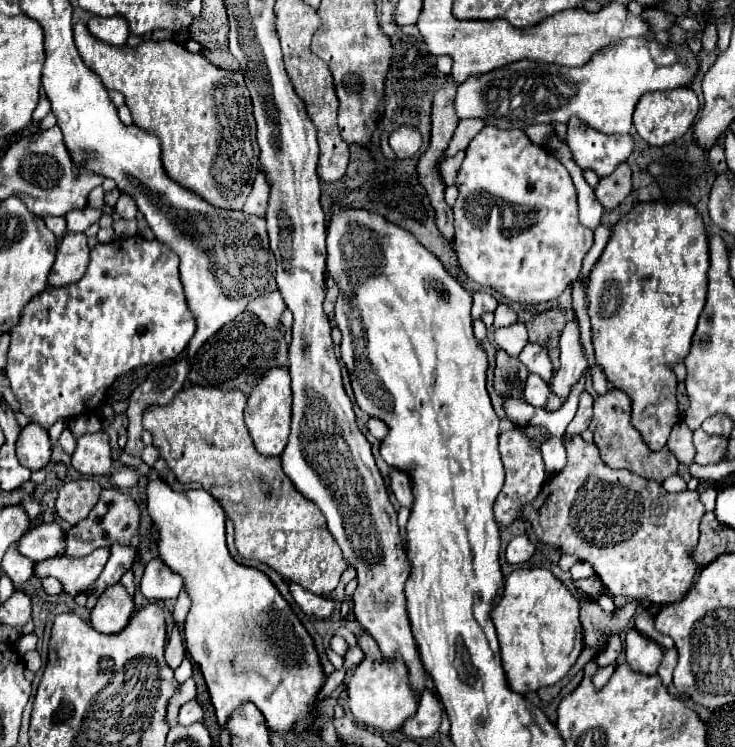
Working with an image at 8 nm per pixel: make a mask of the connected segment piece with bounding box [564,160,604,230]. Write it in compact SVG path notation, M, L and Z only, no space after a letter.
M564 160L564 166L568 168L572 180L574 180L574 186L576 186L576 192L578 192L578 218L580 222L594 230L598 224L600 224L600 218L602 218L602 204L596 200L594 196L594 188L584 180L582 176L582 168L578 168L578 164L574 160Z

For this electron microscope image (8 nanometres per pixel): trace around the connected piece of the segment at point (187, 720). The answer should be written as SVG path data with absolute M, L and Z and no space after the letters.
M190 700L183 704L179 711L178 722L182 726L188 726L188 724L194 724L201 721L204 718L204 710L202 706L196 702L196 700Z

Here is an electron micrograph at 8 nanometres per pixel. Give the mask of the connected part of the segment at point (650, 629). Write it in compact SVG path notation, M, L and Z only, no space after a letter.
M644 610L642 613L636 616L635 628L643 635L654 640L656 643L666 649L674 647L672 642L671 645L667 645L669 644L669 639L671 639L669 636L663 635L656 631L656 628L654 627L654 616L648 610Z

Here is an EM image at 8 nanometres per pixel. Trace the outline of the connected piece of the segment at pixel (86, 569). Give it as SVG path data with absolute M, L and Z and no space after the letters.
M98 548L86 558L72 560L60 556L52 560L44 560L40 562L40 572L44 576L58 578L64 586L64 592L74 596L86 592L96 582L96 576L100 576L106 562L108 562L108 548Z

